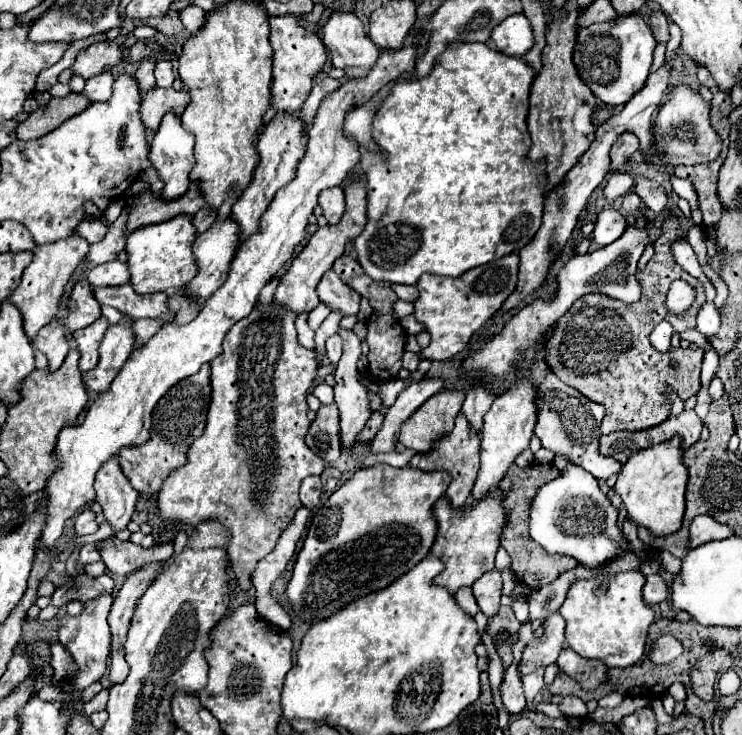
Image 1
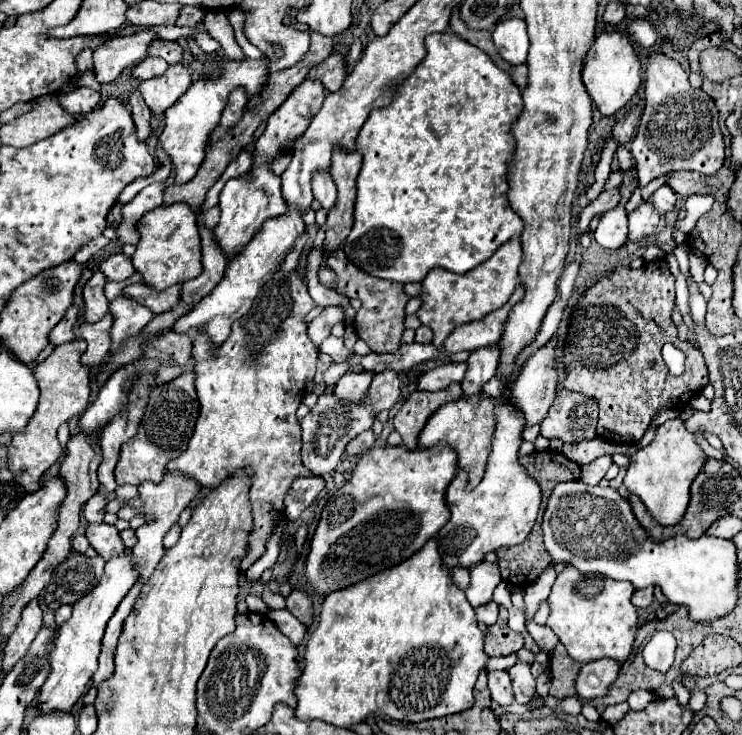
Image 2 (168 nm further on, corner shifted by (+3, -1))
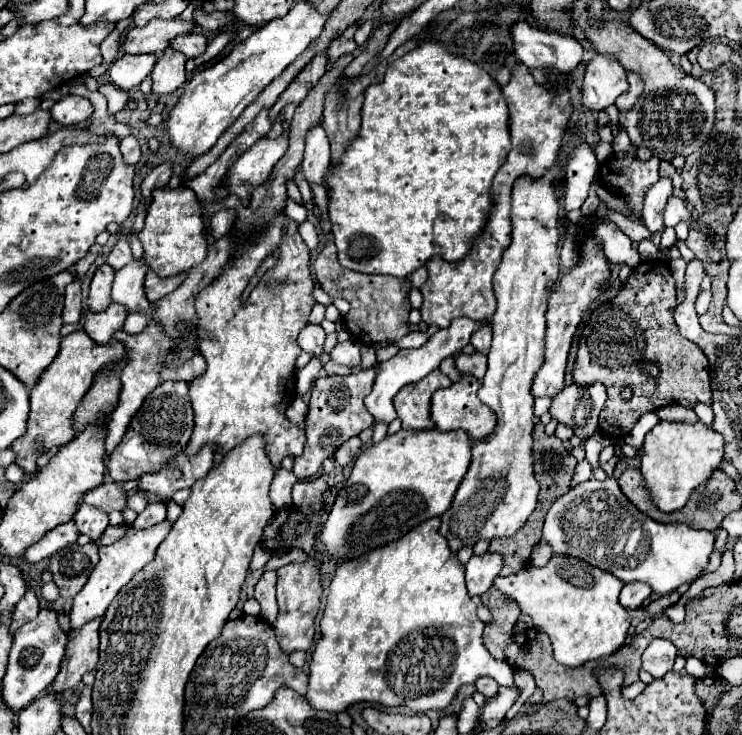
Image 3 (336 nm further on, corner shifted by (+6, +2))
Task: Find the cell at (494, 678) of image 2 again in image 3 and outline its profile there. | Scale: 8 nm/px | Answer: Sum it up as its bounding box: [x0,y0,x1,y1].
[476,678,498,698]

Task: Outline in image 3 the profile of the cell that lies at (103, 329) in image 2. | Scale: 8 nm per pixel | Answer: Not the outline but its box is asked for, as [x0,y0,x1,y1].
[84,304,128,342]

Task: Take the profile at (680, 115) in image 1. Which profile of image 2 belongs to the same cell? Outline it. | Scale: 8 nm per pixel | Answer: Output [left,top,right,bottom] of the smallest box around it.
[631,55,725,187]

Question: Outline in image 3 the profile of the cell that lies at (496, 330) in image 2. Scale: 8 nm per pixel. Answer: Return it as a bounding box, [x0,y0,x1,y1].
[364,318,484,424]

